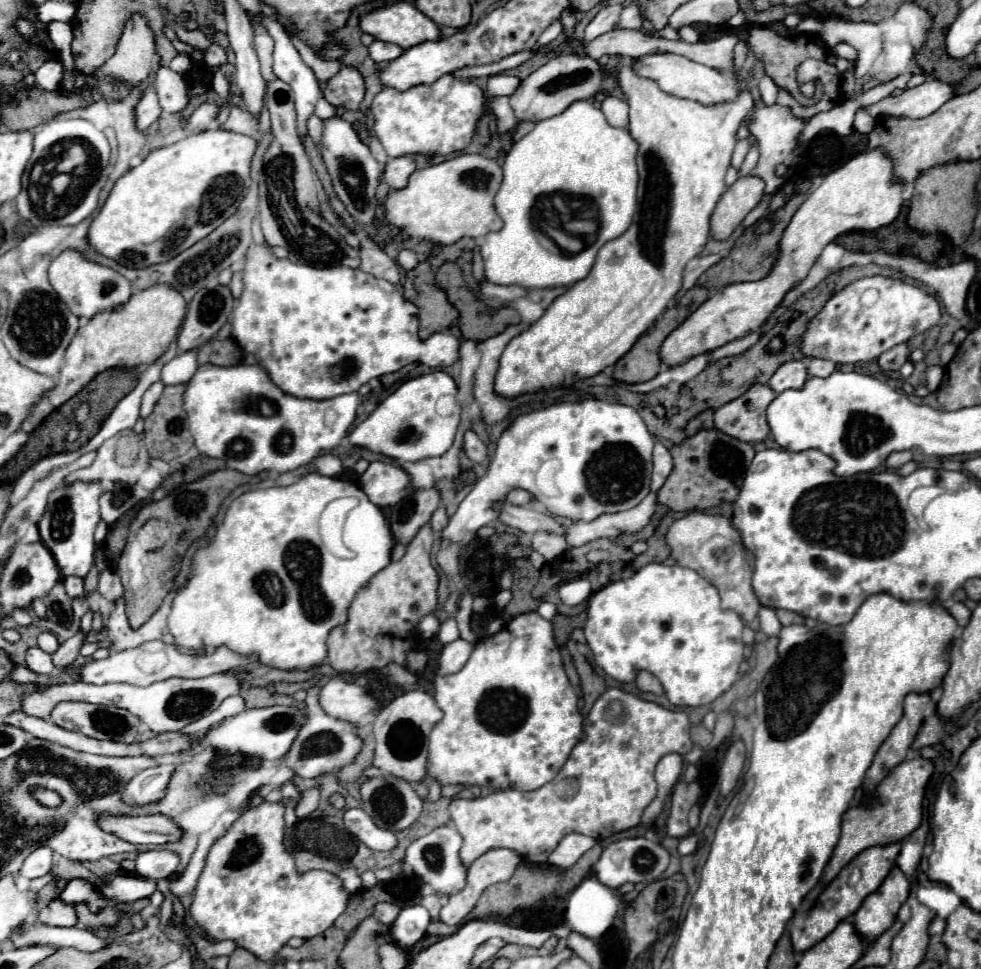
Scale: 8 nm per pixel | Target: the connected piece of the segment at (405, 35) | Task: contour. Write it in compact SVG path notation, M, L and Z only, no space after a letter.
M399 1L367 13L361 19L361 29L379 41L389 41L403 49L425 41L439 41L441 37L439 27L407 1Z

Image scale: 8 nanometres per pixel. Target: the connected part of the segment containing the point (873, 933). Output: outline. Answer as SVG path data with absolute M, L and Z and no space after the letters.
M895 865L877 891L867 895L859 911L853 915L855 929L861 937L877 939L897 917L899 907L907 901L909 881L905 873Z

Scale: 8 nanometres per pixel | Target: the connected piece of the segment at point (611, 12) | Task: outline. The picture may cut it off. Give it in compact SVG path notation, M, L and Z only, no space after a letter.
M611 5L611 7L603 7L597 15L595 15L595 19L587 25L587 29L585 29L585 41L591 41L591 39L595 39L595 37L599 37L599 35L605 35L605 33L609 33L615 25L617 25L617 21L619 21L619 15L621 15L621 5Z

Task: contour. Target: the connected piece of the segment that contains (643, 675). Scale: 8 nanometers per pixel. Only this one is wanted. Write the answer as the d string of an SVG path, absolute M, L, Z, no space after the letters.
M641 671L641 673L637 675L635 685L637 685L641 691L651 691L651 693L657 693L657 695L663 693L663 687L661 687L659 679L657 679L655 675L651 675L649 671Z

